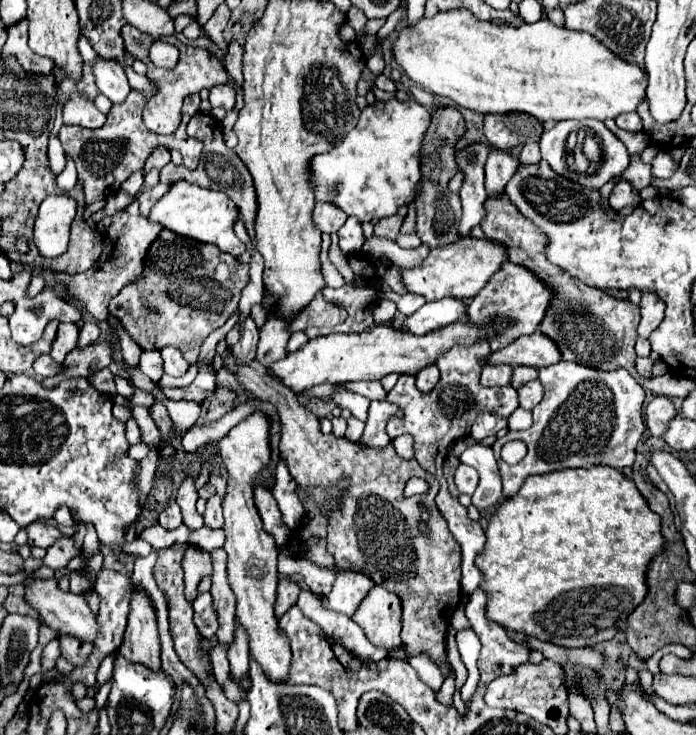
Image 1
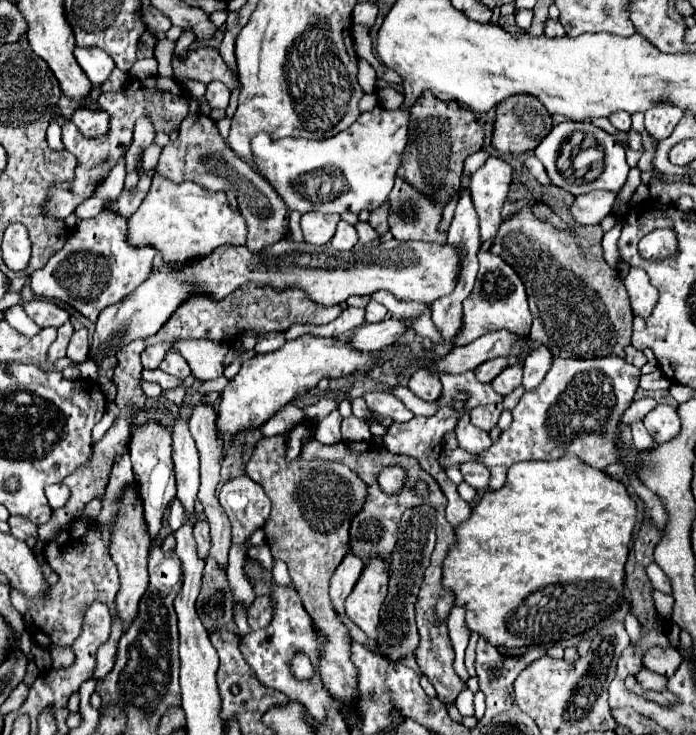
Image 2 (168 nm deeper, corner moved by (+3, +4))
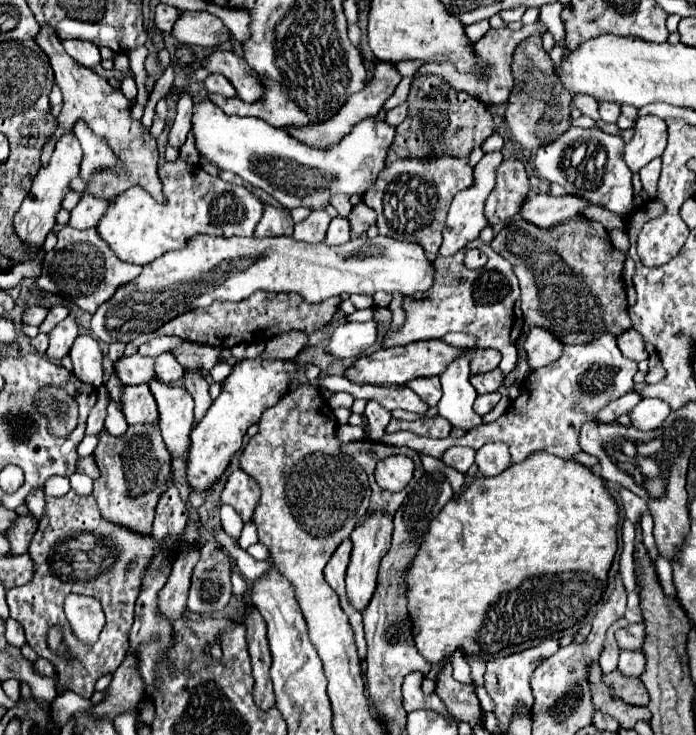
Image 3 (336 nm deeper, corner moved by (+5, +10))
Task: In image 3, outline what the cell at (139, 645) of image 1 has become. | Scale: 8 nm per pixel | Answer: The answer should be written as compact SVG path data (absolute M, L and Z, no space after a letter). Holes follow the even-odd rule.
M137 424L129 426L123 438L115 438L103 430L99 446L93 454L101 470L101 478L95 480L93 486L93 498L97 500L101 516L111 524L123 526L141 536L149 536L155 504L163 494L163 480L171 470L171 456L163 444L159 430Z

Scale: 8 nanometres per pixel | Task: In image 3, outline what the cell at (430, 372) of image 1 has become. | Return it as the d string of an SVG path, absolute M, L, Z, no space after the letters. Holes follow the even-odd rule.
M431 376L431 378L415 378L407 384L423 402L427 402L429 406L435 406L441 398L441 384L439 384L439 376Z

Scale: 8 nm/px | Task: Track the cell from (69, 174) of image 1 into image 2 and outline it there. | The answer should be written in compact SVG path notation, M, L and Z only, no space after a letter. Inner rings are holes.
M51 121L47 129L47 142L53 150L64 150L64 145L61 140L61 126L54 121Z

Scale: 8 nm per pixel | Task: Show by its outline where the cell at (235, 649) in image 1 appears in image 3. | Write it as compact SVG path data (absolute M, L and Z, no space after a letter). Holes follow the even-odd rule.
M235 470L227 478L227 484L221 492L221 502L233 506L235 512L243 518L243 522L249 522L253 518L255 506L259 504L259 496L261 490L257 482L243 470Z

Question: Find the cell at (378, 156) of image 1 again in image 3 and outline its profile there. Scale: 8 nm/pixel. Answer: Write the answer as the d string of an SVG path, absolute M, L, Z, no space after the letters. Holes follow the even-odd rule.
M207 100L203 104L195 104L193 108L193 134L197 140L197 150L207 160L211 160L219 170L231 170L239 174L249 184L271 194L283 208L293 210L303 206L309 210L325 210L331 202L331 196L337 196L337 194L363 196L375 184L377 174L385 168L385 156L395 138L395 126L391 126L387 120L363 118L337 144L331 144L327 148L313 148L293 138L285 128L275 128L261 118L227 116L213 102Z

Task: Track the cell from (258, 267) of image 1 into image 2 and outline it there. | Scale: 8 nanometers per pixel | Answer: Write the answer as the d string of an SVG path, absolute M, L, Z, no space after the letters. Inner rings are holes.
M187 114L181 122L179 138L163 148L155 174L161 174L173 182L195 182L209 190L235 190L239 210L245 214L249 228L245 244L249 250L263 250L287 234L289 212L279 194L223 142L215 122L203 114Z

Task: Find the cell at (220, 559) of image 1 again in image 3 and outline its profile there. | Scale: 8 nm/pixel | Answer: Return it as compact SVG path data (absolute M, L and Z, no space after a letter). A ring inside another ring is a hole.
M185 370L185 388L195 400L195 424L199 424L213 404L213 398L209 394L209 384L201 378L197 370Z

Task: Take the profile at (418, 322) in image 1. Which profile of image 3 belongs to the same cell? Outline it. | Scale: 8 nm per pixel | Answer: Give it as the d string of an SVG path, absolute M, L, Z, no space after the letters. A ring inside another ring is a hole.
M343 322L335 328L327 352L337 358L355 358L377 342L377 322Z

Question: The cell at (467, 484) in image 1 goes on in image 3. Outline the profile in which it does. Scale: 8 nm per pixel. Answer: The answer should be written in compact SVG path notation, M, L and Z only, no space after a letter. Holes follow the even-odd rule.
M485 444L477 450L475 464L483 476L497 476L511 464L511 456L507 456L505 444Z

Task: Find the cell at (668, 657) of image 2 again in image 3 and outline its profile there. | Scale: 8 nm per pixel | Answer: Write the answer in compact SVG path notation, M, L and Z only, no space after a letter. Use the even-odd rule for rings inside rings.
M633 624L625 630L619 630L617 642L619 642L619 648L625 648L625 650L643 650L645 624Z

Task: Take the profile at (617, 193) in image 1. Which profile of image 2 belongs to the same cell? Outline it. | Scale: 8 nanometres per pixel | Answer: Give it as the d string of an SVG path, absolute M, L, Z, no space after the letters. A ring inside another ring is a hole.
M595 190L589 194L577 196L569 206L569 214L579 224L599 224L609 214L613 202L615 202L613 192Z

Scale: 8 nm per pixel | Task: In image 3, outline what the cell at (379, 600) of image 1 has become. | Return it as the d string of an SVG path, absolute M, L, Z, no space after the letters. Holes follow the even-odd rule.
M381 512L365 518L363 524L351 532L353 552L351 552L351 562L347 568L347 596L351 606L359 612L367 608L367 604L371 602L371 594L375 594L379 564L381 564L381 558L387 554L387 548L391 546L391 532L393 532L393 520L389 516L383 516Z

